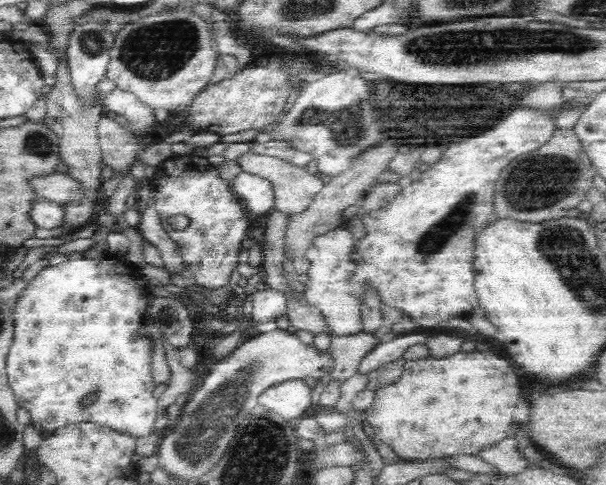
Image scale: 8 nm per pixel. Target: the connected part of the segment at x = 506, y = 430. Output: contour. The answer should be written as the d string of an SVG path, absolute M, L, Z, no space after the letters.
M476 350L471 351L471 354L459 351L445 358L437 358L437 360L431 357L424 358L423 360L407 360L404 363L404 370L397 381L376 390L373 404L371 404L368 410L364 411L367 415L366 422L369 422L376 436L385 442L387 446L390 446L391 451L401 460L419 462L425 459L450 458L453 455L476 455L479 450L489 448L488 446L513 435L513 428L515 428L513 426L513 412L515 412L515 408L517 407L521 386L519 386L519 376L515 374L515 370L513 370L511 364L513 364L511 360L500 358L495 353L487 354L487 351L481 352Z

